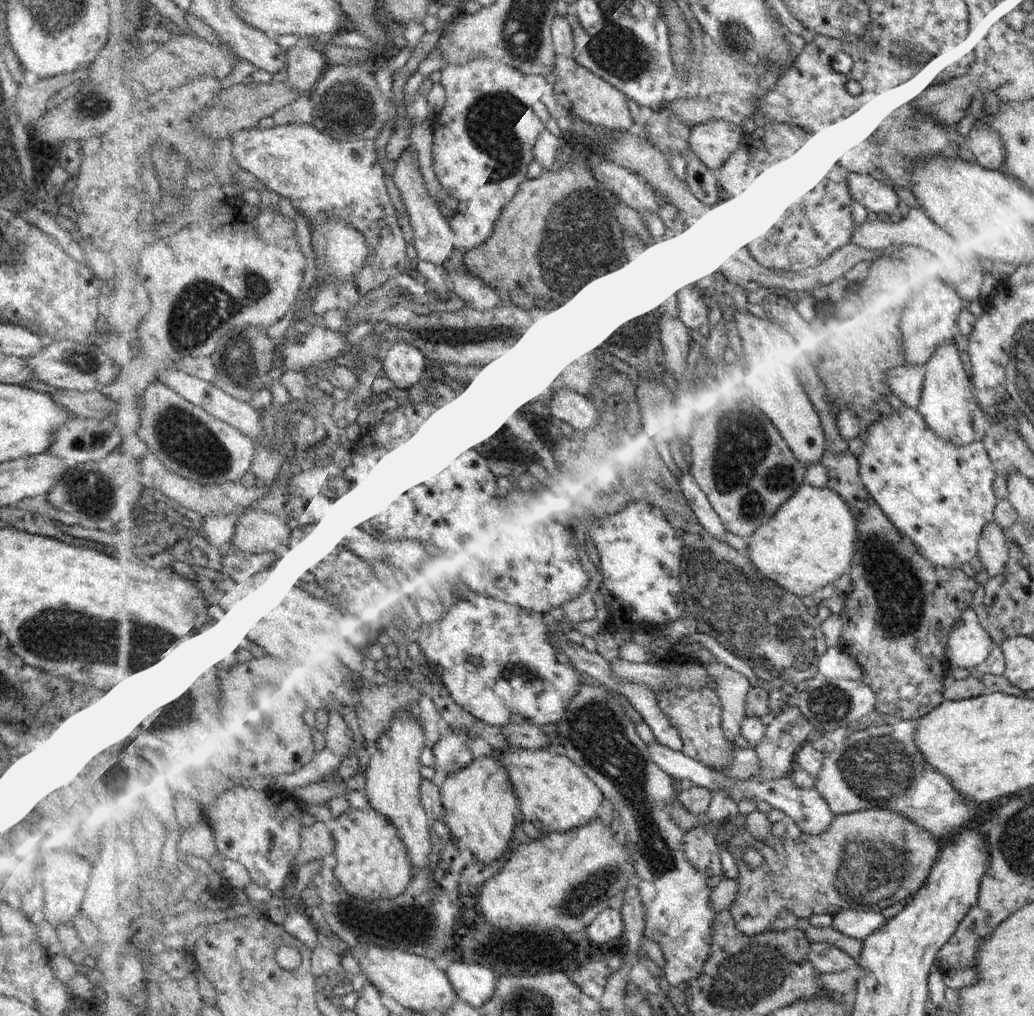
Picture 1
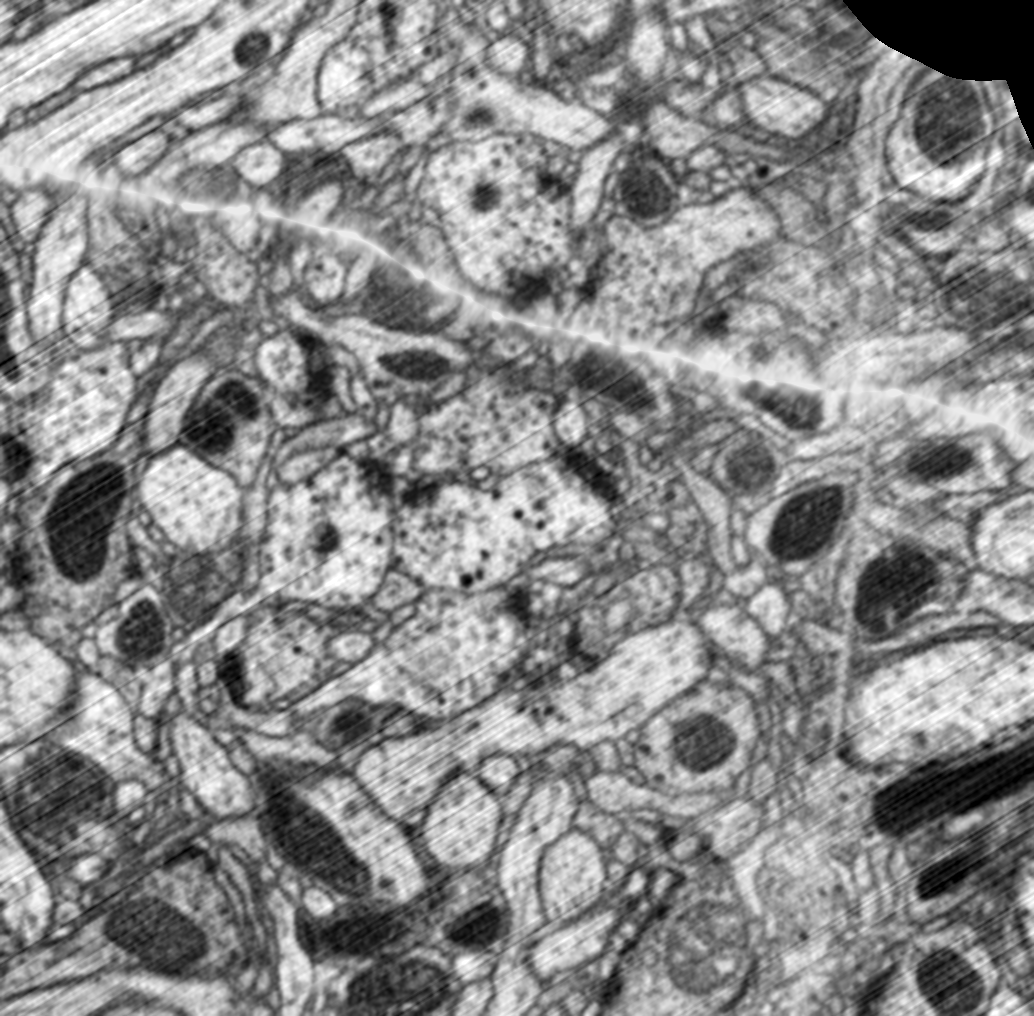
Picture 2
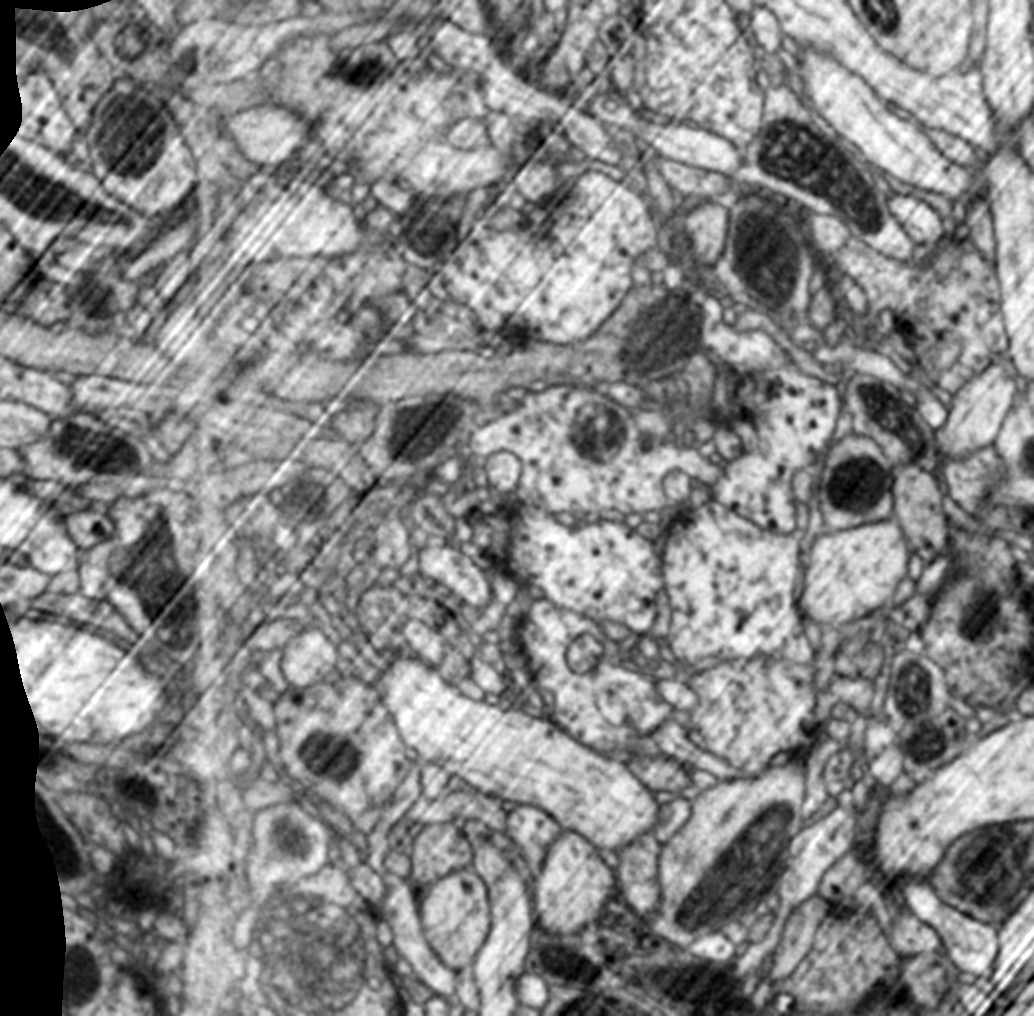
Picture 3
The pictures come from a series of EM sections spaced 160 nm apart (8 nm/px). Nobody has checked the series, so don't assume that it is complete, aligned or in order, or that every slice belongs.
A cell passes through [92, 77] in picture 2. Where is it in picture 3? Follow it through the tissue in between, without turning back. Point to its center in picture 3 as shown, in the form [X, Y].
[958, 151]

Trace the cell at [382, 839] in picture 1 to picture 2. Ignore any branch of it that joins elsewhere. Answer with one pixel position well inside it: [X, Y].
[572, 874]

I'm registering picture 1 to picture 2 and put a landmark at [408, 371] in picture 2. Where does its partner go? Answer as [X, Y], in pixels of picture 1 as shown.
[596, 378]

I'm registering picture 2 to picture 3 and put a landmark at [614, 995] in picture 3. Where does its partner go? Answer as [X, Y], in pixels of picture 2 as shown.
[407, 952]

